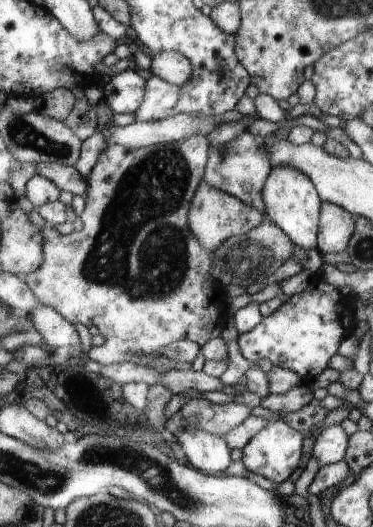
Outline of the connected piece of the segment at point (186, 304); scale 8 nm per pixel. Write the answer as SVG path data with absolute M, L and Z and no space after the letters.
M196 134L190 138L184 138L180 142L160 144L152 147L126 148L114 144L100 154L96 165L92 168L90 177L88 177L89 190L86 193L86 208L82 212L82 230L74 230L68 236L62 236L54 228L54 225L48 224L41 230L45 235L44 261L40 269L34 270L34 273L24 276L26 285L30 288L35 298L42 305L54 308L68 323L82 325L84 327L96 326L100 334L106 338L104 347L96 347L84 356L101 365L132 363L136 354L144 354L148 360L157 359L162 348L180 340L190 340L200 346L206 342L213 341L220 336L224 318L218 316L218 294L214 288L214 280L210 282L210 272L214 265L213 254L198 242L196 236L189 230L188 215L192 205L194 194L201 185L202 178L205 177L205 167L209 161L209 140L204 134Z

